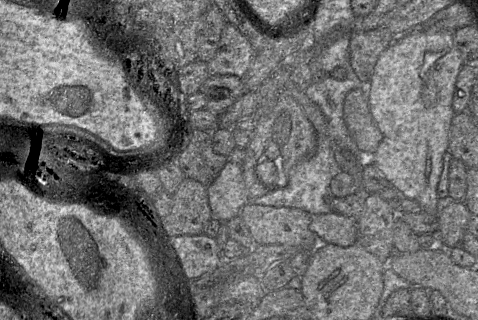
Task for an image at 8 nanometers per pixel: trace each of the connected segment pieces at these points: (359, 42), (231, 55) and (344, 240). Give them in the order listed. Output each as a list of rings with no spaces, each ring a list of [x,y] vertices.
[[[386,27],[351,33],[350,64],[361,82],[368,82],[380,54],[395,40]]]
[[[226,23],[223,28],[217,51],[207,62],[209,76],[235,75],[242,78],[248,70],[255,49],[237,27]]]
[[[334,211],[326,214],[312,215],[310,230],[316,235],[318,243],[348,247],[357,242],[357,219],[350,218]]]

